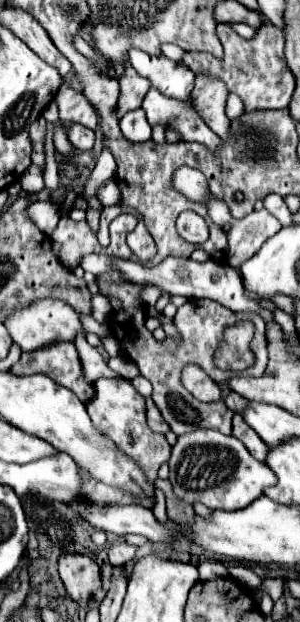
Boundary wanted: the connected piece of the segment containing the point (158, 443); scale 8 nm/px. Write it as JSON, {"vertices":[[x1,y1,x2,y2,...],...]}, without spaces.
{"vertices":[[98,379,94,383,94,397,86,401,88,415,98,431,102,431,124,455,134,459,144,471,148,481,156,481,156,473,162,463,170,459,170,445,164,435,150,431,146,425,146,407,144,397,132,387,128,379]]}

